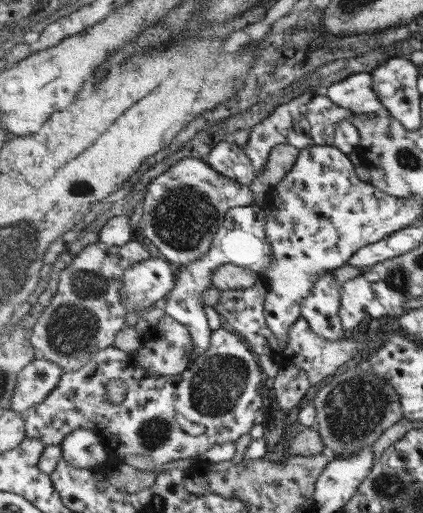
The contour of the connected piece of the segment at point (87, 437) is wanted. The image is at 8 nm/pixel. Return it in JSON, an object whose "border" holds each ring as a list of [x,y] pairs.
{"border":[[[80,427],[61,442],[63,457],[81,469],[99,468],[107,459],[106,445],[94,431]]]}

